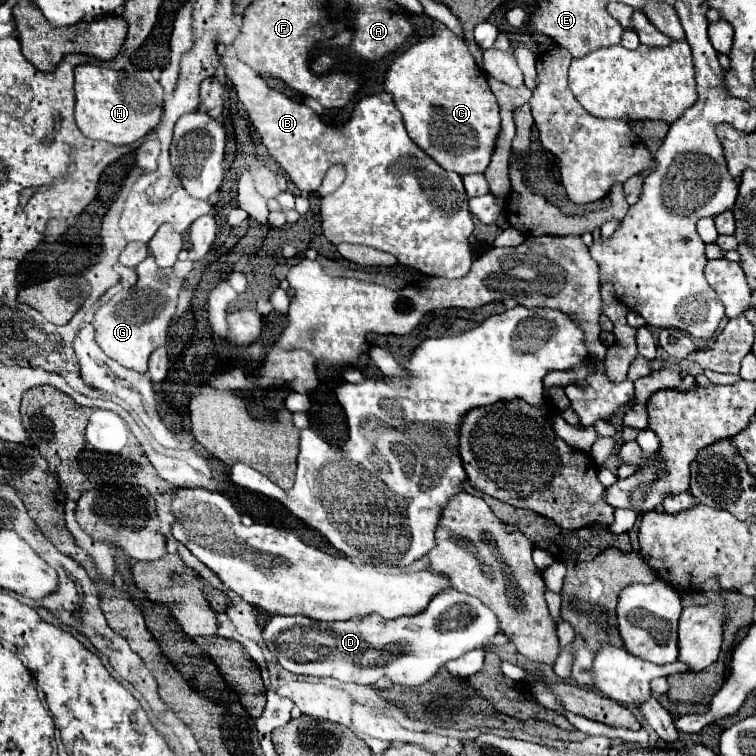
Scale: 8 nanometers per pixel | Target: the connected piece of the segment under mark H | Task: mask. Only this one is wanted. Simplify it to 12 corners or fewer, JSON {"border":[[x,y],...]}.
{"border":[[79,64],[75,122],[117,146],[163,112],[151,72]]}

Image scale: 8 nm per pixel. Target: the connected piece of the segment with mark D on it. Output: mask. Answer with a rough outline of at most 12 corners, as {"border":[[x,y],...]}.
{"border":[[445,588],[425,612],[313,622],[263,640],[301,676],[421,686],[485,648],[497,616]]}

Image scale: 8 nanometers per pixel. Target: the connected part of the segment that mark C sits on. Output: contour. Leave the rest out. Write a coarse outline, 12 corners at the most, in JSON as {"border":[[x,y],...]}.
{"border":[[435,22],[385,76],[411,140],[485,172],[499,106],[467,44]]}

